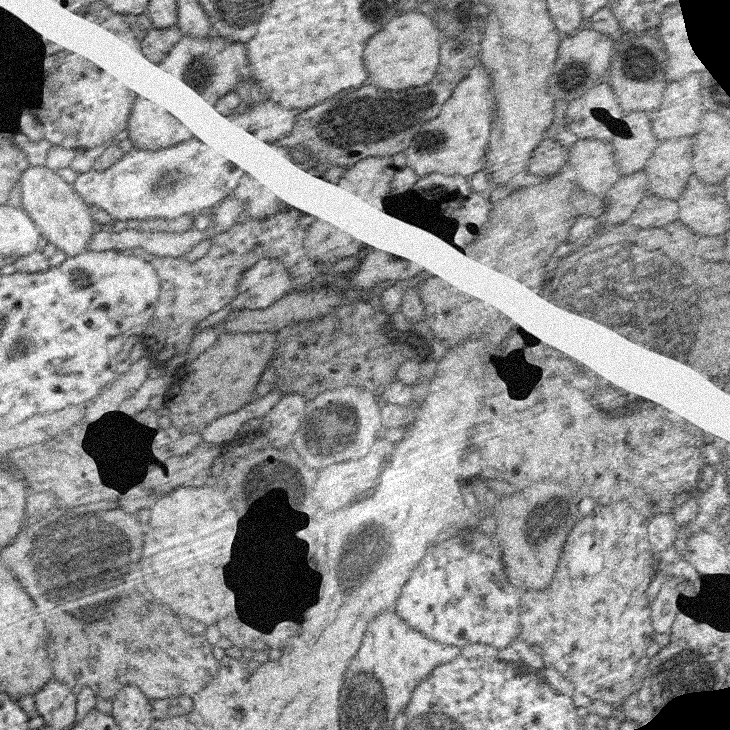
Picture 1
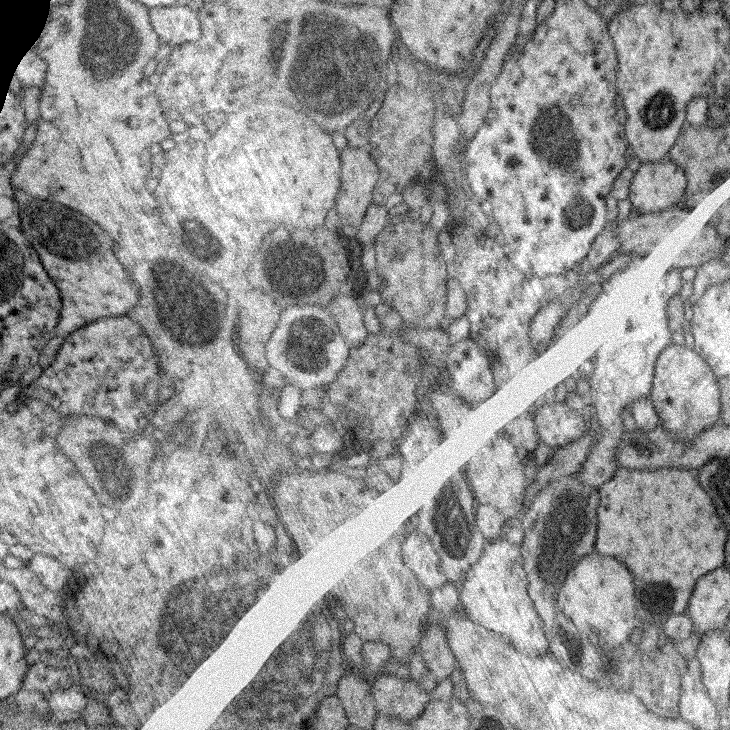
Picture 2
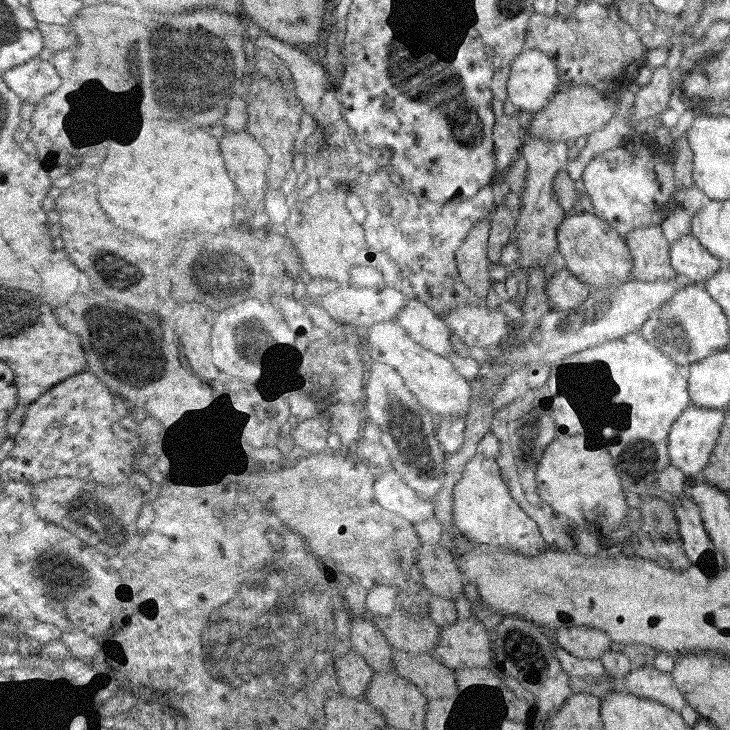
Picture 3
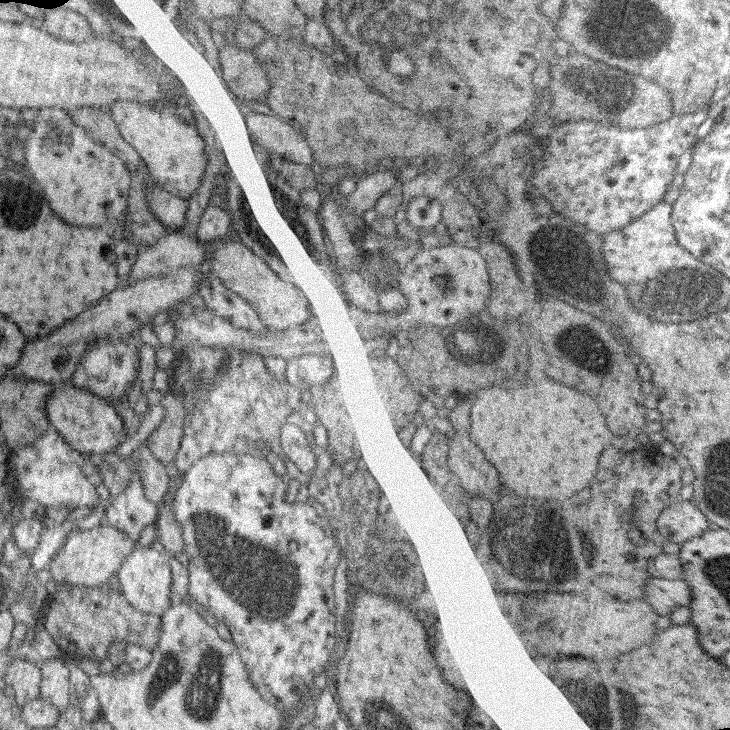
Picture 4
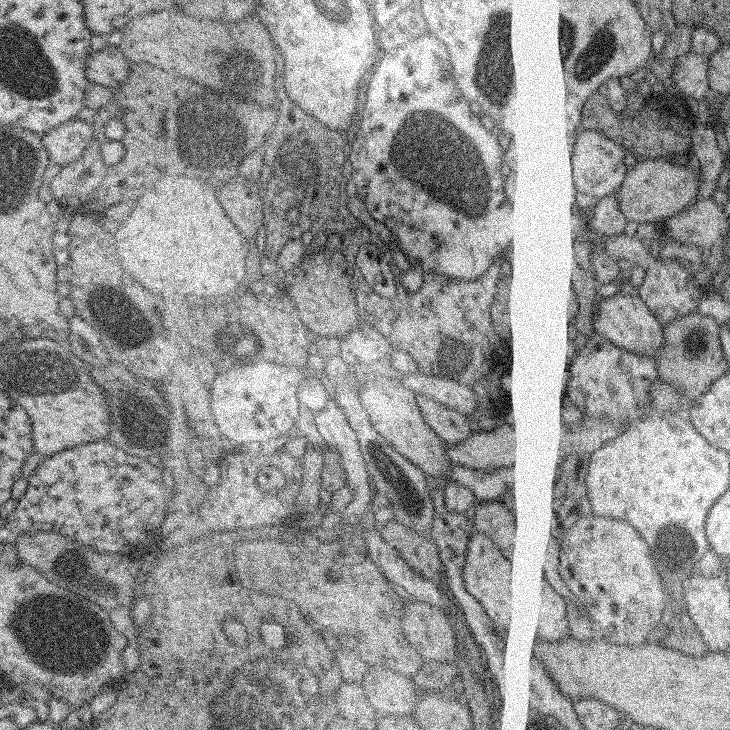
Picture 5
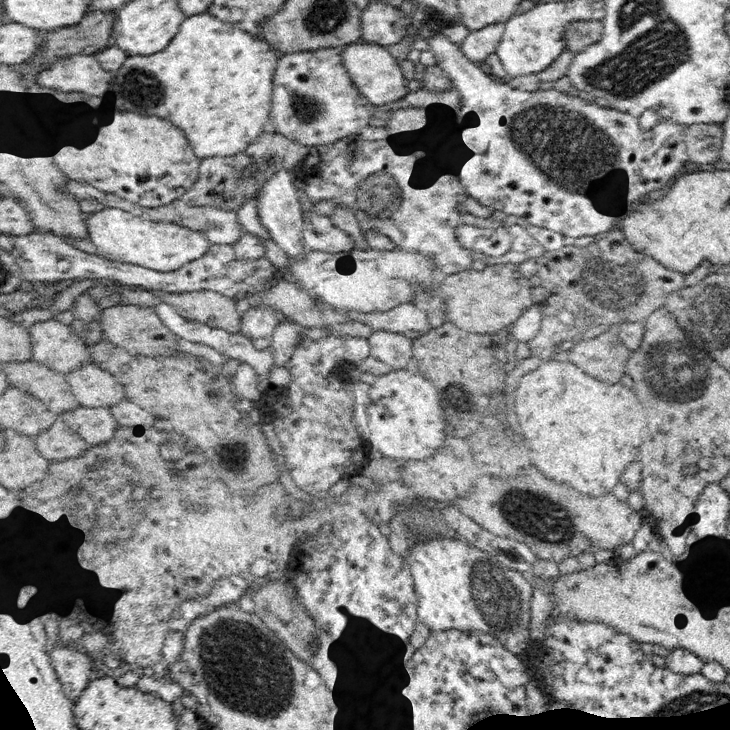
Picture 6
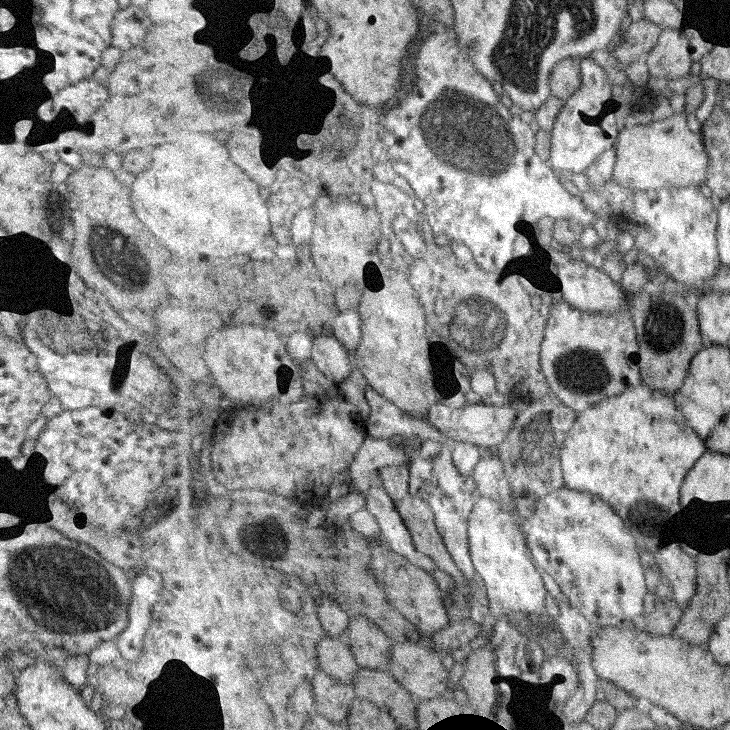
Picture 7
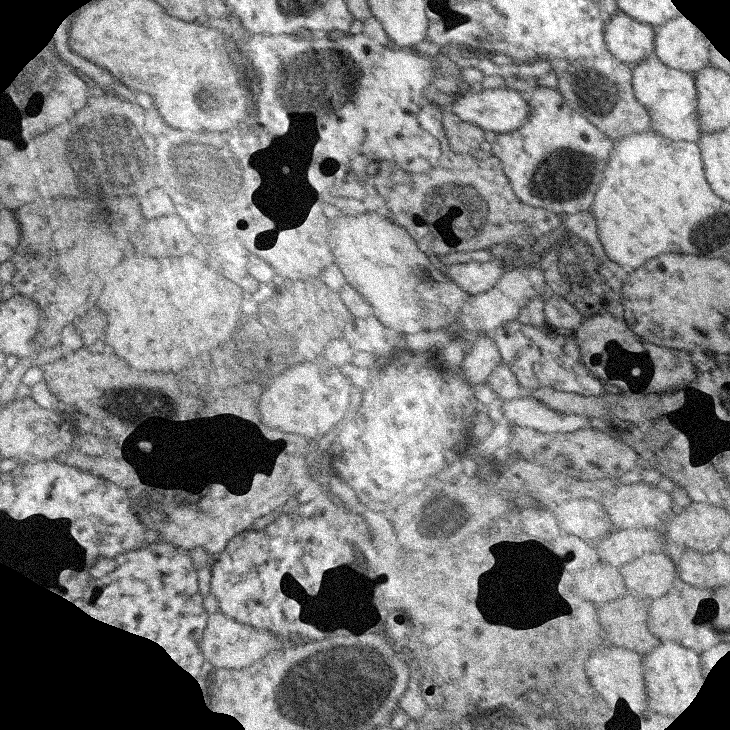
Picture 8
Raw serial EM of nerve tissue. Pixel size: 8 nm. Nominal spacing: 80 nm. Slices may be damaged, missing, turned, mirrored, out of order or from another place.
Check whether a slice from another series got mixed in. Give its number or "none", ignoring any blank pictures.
none

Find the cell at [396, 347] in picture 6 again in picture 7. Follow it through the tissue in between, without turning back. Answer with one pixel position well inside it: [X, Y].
[329, 353]

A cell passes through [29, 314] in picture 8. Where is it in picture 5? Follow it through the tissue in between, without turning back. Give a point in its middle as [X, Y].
[66, 144]

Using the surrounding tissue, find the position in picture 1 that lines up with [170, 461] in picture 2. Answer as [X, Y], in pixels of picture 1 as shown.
[508, 479]

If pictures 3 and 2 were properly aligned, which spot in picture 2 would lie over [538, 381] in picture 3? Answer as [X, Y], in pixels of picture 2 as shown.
[588, 491]

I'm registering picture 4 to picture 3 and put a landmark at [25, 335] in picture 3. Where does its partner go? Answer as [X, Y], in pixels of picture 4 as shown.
[668, 272]

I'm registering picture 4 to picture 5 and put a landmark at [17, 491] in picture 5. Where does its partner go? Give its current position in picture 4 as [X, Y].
[682, 165]

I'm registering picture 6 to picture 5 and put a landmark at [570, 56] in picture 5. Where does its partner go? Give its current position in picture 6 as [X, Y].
[640, 36]

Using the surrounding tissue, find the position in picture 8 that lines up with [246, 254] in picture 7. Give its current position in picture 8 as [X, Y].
[237, 320]

